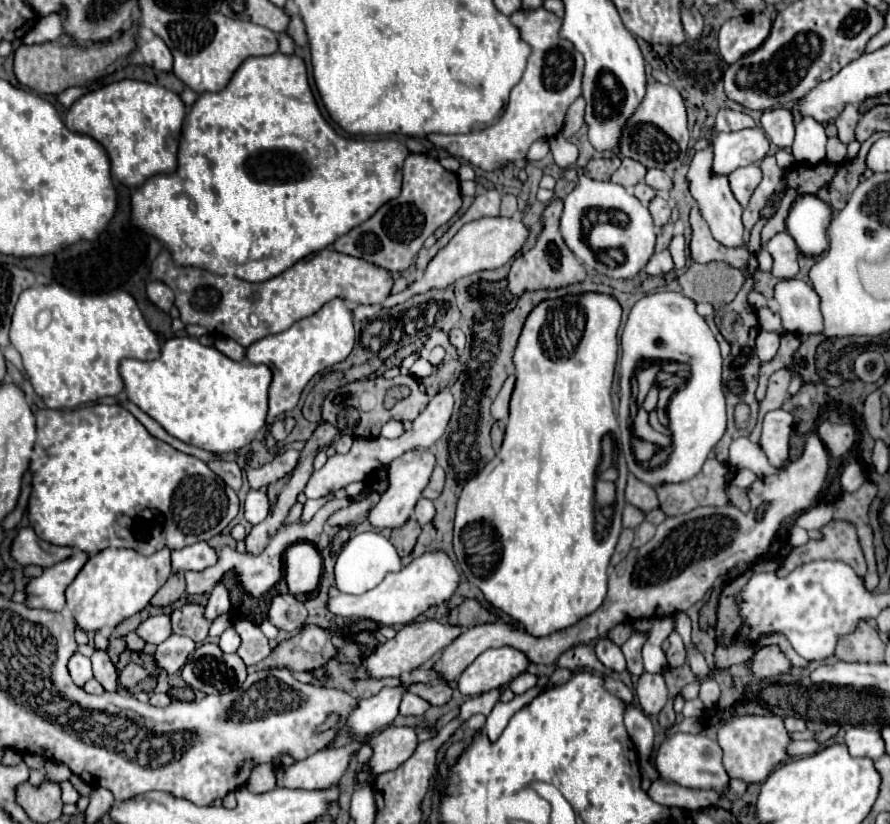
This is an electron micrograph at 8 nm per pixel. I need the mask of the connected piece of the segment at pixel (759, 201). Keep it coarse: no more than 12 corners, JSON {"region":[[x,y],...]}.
{"region":[[769,155],[761,161],[763,181],[753,193],[753,223],[777,189],[783,171]]}

